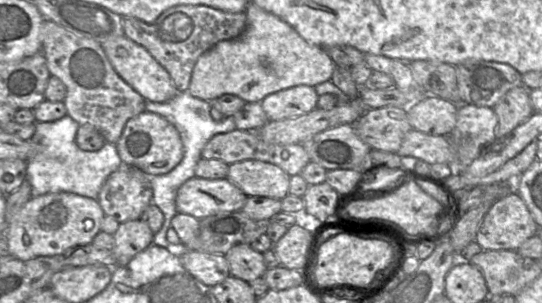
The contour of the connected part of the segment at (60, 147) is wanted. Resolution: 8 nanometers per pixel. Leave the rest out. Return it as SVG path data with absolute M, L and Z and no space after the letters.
M67 114L56 121L35 122L35 133L30 139L36 145L36 155L28 160L26 180L31 185L32 197L49 193L68 192L98 199L108 176L124 165L116 144L106 142L98 151L84 151L76 143L80 125Z

